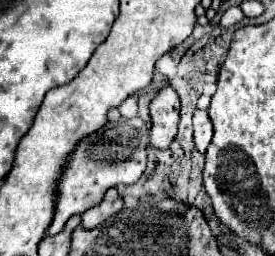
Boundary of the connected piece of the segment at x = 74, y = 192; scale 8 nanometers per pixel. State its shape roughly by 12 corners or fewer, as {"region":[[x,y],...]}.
{"region":[[107,122],[69,154],[47,236],[133,184],[149,122]]}

